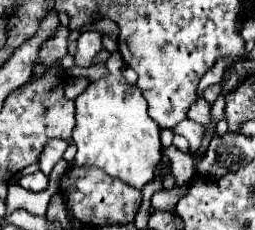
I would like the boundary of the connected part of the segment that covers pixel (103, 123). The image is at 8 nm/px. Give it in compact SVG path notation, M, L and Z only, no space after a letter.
M113 51L105 63L107 75L89 83L87 89L75 99L75 129L73 143L77 145L77 167L99 167L107 175L125 181L131 187L143 189L155 173L157 163L163 159L159 141L159 127L147 115L147 103L137 85L131 85L121 75L123 59Z

